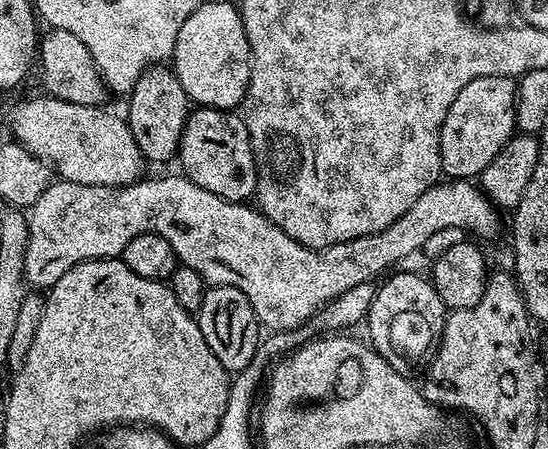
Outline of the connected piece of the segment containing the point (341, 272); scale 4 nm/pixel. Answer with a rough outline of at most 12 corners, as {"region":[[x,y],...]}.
{"region":[[186,176],[55,180],[28,209],[25,284],[168,239],[210,285],[294,329],[444,227],[498,233],[473,180],[392,227],[309,249]]}

